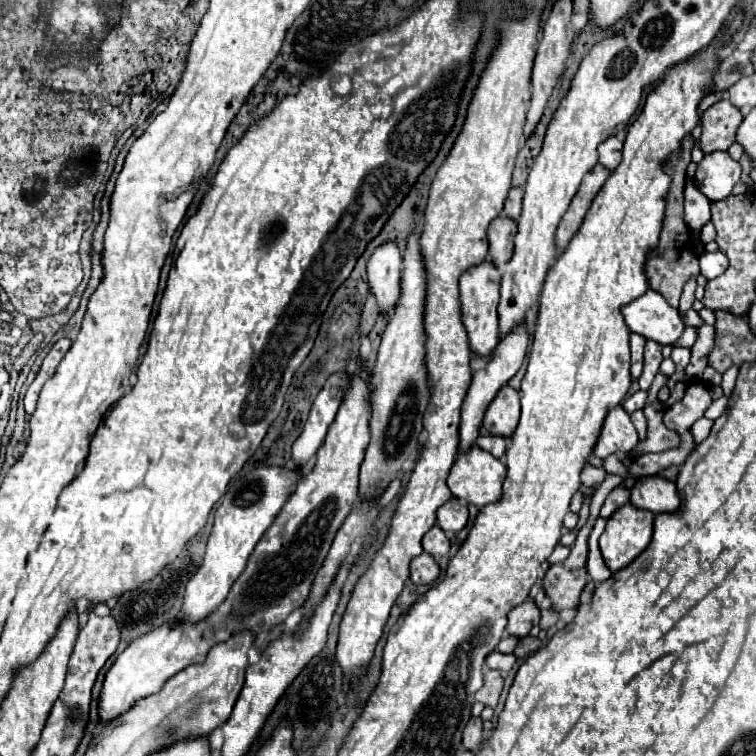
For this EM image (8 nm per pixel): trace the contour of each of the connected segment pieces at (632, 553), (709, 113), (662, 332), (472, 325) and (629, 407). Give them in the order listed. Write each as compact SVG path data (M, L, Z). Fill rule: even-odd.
M625 504L607 520L599 548L611 572L627 566L647 548L653 536L653 518L651 512Z
M719 100L711 108L707 108L701 118L699 136L699 148L703 150L703 154L729 150L729 146L735 142L735 132L741 122L743 116L739 108L735 108L729 100Z
M647 290L643 296L623 306L621 312L631 332L663 346L673 344L685 330L679 312L671 308L667 300L655 290Z
M485 260L479 266L469 268L461 280L459 280L459 300L461 300L461 320L465 324L465 332L469 336L469 348L473 354L487 358L495 350L495 346L501 340L499 332L499 316L497 316L497 304L499 304L499 284L501 274L499 270Z
M637 390L633 396L629 396L629 398L623 402L623 408L625 408L629 414L633 414L635 410L641 410L641 408L645 406L645 402L647 402L647 392Z

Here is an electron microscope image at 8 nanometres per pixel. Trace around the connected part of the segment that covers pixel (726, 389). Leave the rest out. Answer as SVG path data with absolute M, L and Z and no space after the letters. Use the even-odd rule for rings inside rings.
M731 366L731 368L729 368L729 370L723 374L723 382L721 382L720 387L723 390L724 396L728 398L731 396L735 387L737 370L739 370L737 366Z

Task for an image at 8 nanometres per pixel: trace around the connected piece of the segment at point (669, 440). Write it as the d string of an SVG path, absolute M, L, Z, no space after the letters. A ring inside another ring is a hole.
M661 402L647 404L645 406L645 418L647 418L647 438L635 446L635 452L629 452L629 458L643 456L649 452L663 452L669 448L675 448L679 444L679 436L671 430L667 430L661 422Z

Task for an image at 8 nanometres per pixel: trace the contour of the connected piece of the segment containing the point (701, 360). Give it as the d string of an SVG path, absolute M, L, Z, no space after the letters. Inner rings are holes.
M703 324L703 326L697 328L697 340L695 340L693 348L691 348L691 362L689 362L687 370L685 370L687 378L693 380L693 382L701 380L701 374L703 374L703 370L707 366L707 354L713 348L713 334L715 334L715 330L709 324Z

